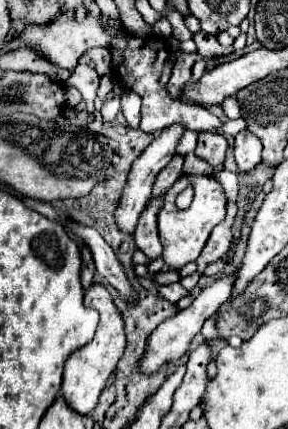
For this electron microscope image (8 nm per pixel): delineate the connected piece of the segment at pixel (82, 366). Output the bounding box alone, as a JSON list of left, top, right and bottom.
[61,283,125,413]

